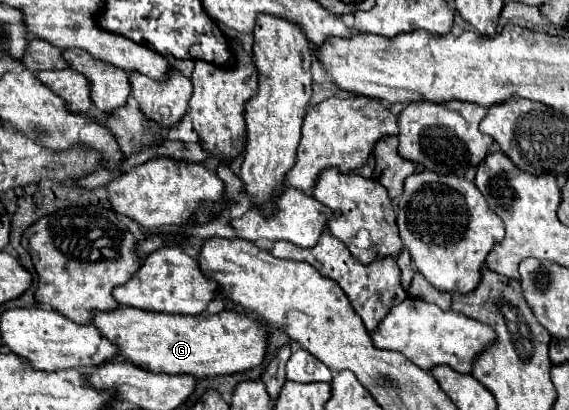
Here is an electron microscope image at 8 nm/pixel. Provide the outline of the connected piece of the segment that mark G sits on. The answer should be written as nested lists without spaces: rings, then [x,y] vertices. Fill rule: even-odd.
[[[117,307],[113,311],[97,311],[93,313],[93,325],[99,329],[103,337],[107,337],[117,349],[119,355],[141,367],[149,373],[171,373],[171,375],[193,375],[193,377],[213,377],[213,375],[229,375],[241,373],[257,367],[265,357],[265,329],[259,321],[249,319],[247,315],[239,315],[235,311],[221,311],[217,315],[201,313],[201,315],[165,315],[155,311],[143,311],[137,307]]]

